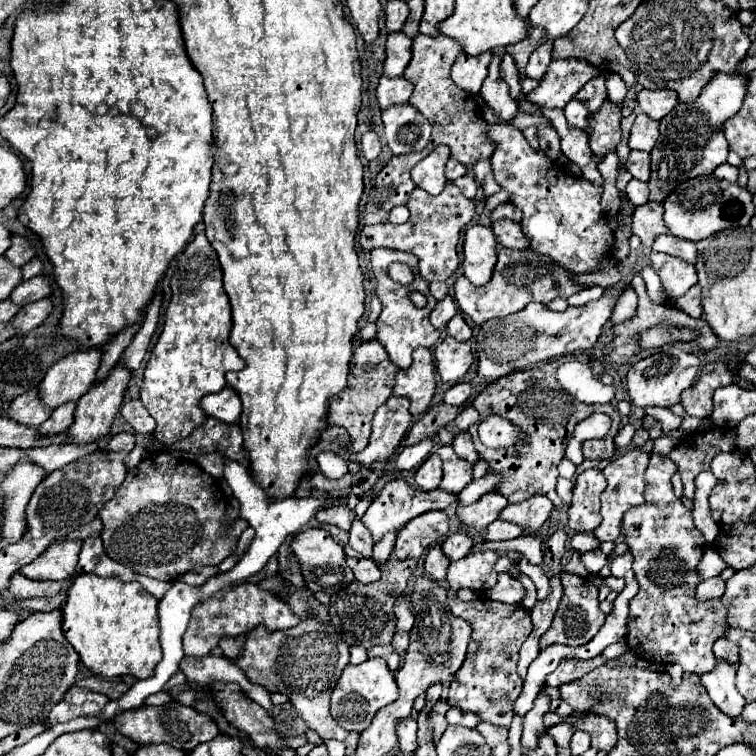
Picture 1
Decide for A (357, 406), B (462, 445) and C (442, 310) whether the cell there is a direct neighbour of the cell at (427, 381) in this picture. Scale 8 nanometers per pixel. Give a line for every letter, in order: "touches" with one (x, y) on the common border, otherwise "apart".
A: touches (395, 381)
B: apart
C: apart

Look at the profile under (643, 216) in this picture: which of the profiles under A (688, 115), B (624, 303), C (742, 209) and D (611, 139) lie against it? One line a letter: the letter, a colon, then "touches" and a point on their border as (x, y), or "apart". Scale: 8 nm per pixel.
A: touches (656, 201)
B: apart
C: touches (664, 219)
D: apart

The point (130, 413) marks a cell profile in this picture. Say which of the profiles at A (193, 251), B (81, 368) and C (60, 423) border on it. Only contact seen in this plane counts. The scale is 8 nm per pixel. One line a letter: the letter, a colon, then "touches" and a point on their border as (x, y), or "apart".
A: touches (150, 415)
B: apart
C: apart

